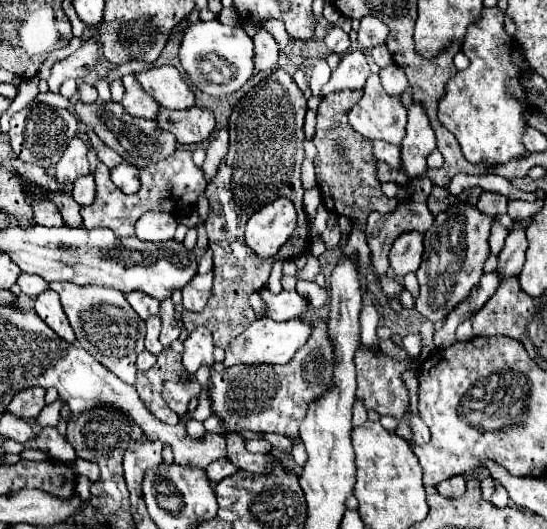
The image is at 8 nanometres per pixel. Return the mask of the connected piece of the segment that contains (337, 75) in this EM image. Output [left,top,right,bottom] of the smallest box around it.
[322,50,370,94]

